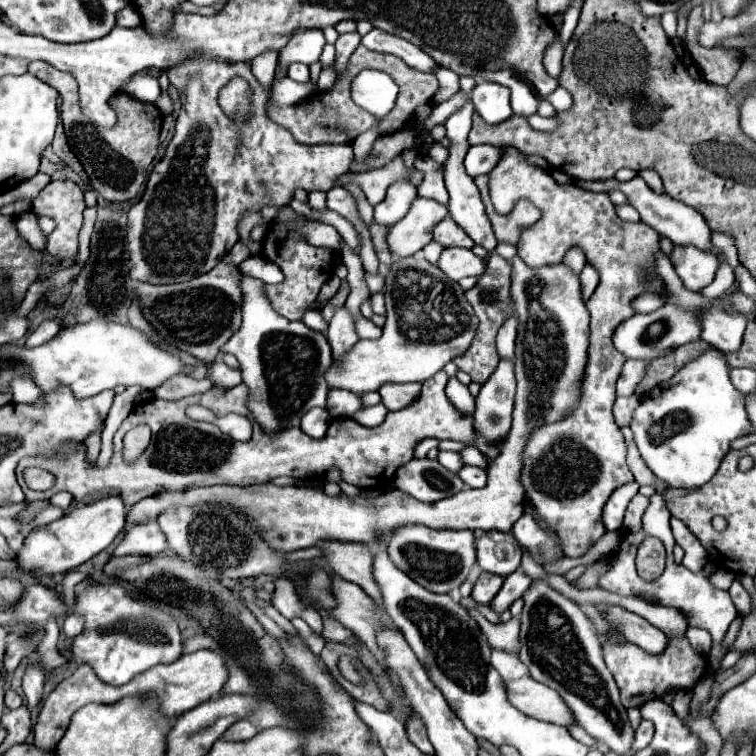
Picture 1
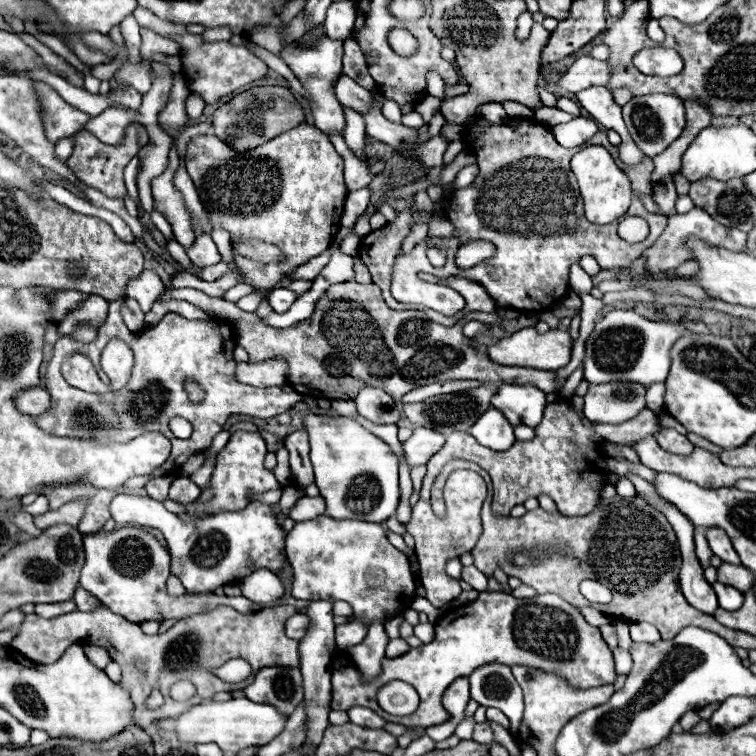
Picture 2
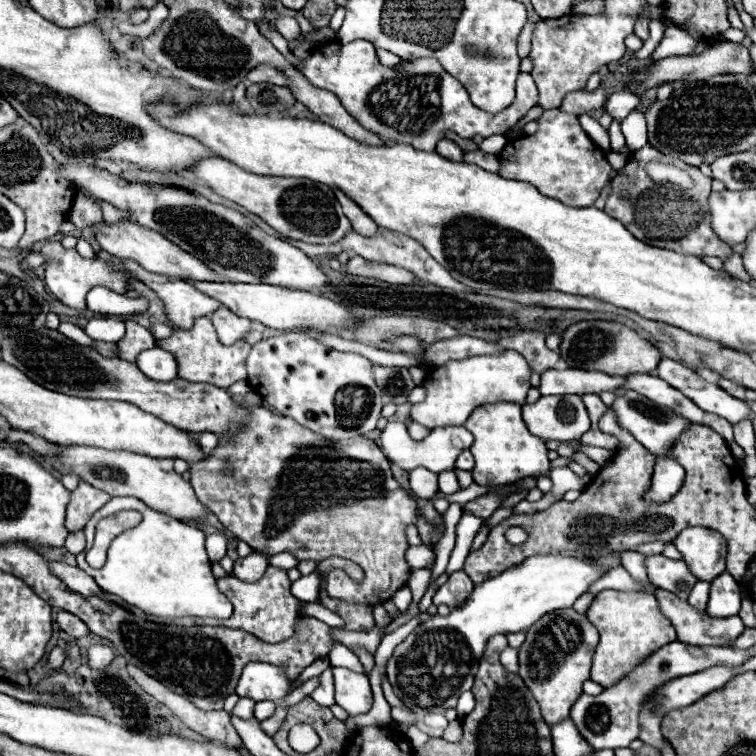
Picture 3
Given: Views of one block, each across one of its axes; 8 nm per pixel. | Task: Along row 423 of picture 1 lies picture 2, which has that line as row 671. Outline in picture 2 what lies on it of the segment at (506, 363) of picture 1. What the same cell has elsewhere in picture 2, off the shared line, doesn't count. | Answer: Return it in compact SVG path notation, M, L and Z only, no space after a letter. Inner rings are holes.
M494 662L476 668L470 674L470 690L472 690L472 700L476 700L478 704L502 710L510 720L512 734L518 736L524 700L522 700L522 690L508 666Z

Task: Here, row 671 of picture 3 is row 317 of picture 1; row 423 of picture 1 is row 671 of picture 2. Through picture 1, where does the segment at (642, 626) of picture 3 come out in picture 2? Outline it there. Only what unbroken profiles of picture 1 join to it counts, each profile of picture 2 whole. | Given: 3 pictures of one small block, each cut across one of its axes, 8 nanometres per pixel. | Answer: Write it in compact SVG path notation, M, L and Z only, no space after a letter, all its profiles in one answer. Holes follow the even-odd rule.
M480 592L474 604L464 604L460 608L448 610L436 624L436 636L430 644L420 648L410 648L398 658L384 658L384 674L374 680L374 684L362 684L358 670L350 664L346 652L336 652L332 658L332 710L350 710L352 706L366 706L380 714L386 722L396 722L404 726L436 726L448 722L452 716L442 706L442 696L454 678L468 676L478 666L488 662L502 662L506 666L526 664L534 668L544 668L546 672L558 672L566 676L578 688L594 688L604 684L614 684L616 670L614 658L608 644L602 640L600 630L590 626L580 610L566 604L558 596L542 594L534 598L514 598L504 592ZM402 680L416 688L420 694L420 706L410 716L394 716L378 708L376 692L382 684Z

